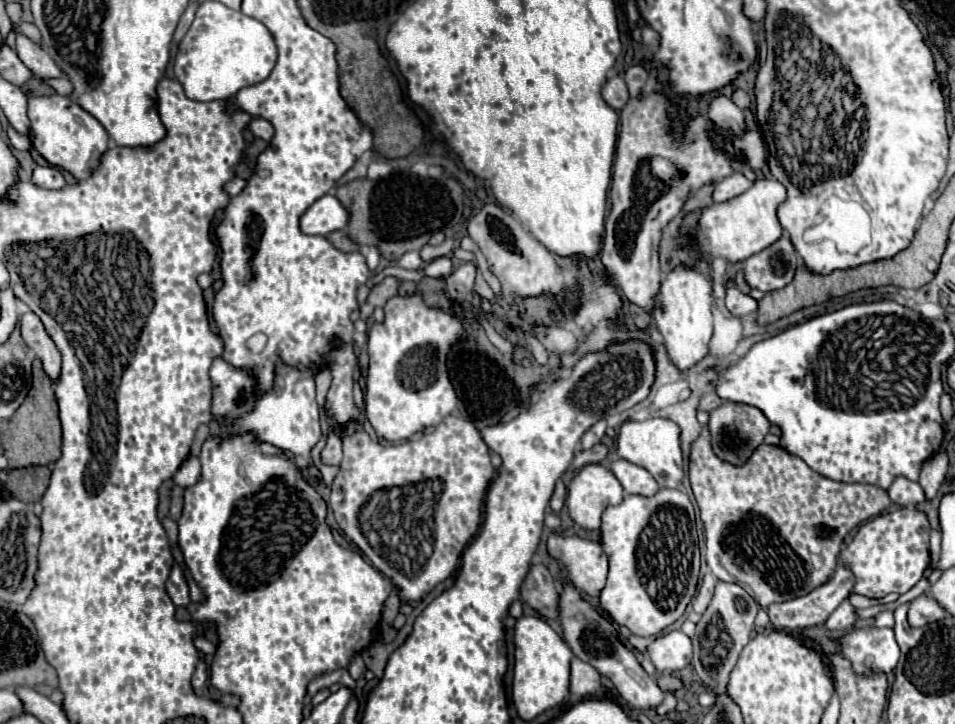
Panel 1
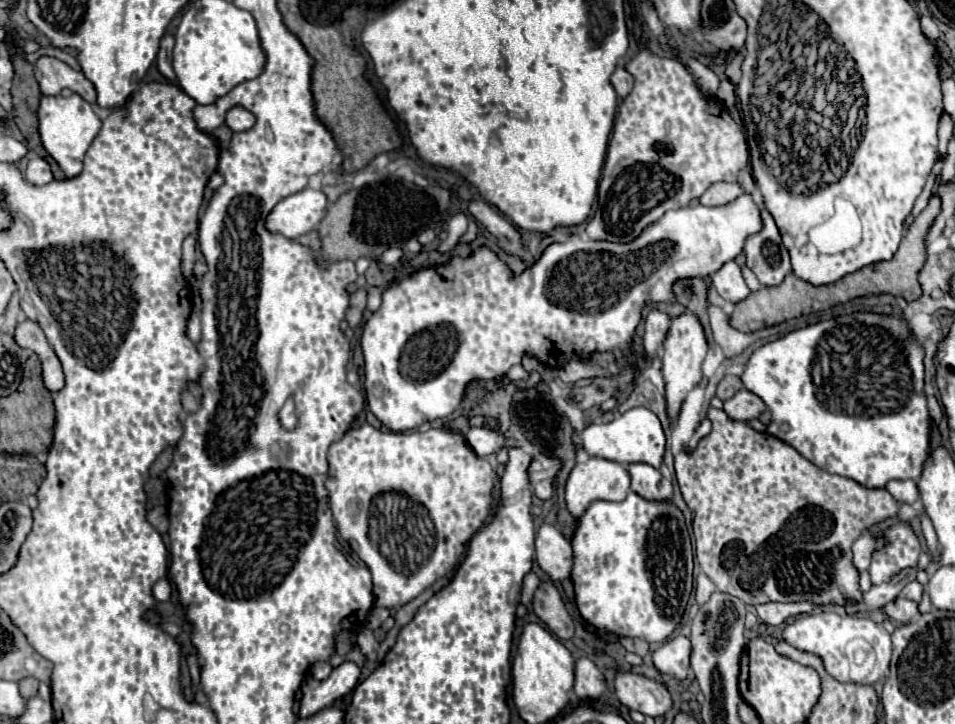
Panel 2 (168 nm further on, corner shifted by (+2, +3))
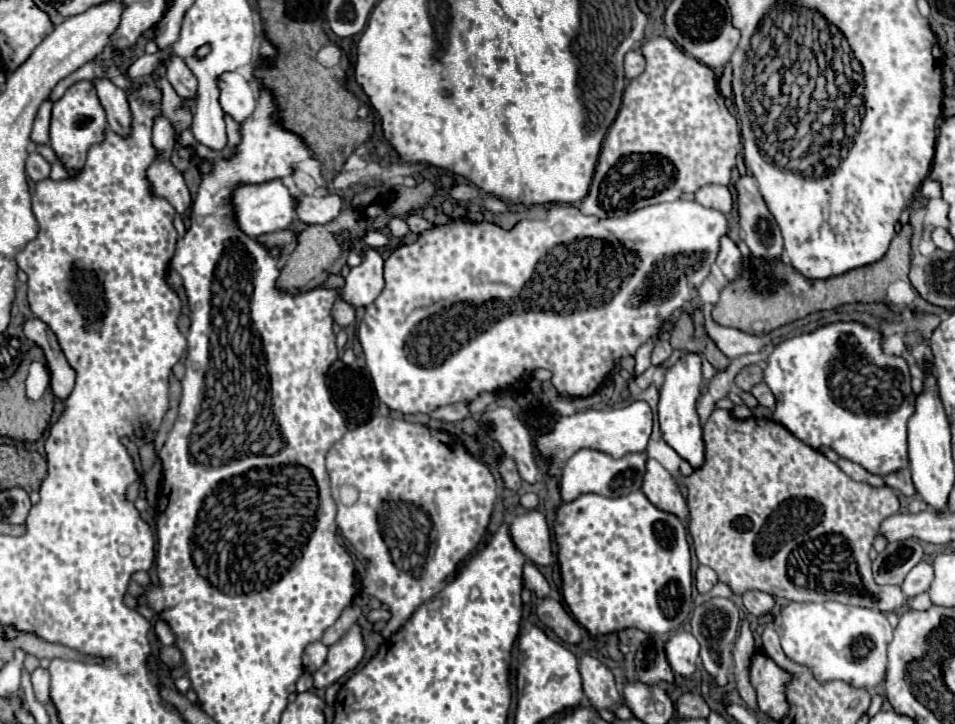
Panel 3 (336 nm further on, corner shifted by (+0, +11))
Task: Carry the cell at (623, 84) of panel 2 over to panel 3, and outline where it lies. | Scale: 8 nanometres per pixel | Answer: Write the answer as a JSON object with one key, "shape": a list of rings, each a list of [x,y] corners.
{"shape":[[[634,49],[634,51],[630,51],[630,53],[626,55],[624,71],[626,71],[626,77],[628,77],[628,79],[638,77],[638,75],[644,71],[644,67],[646,67],[646,59],[644,59],[644,55],[642,55],[638,49]]]}

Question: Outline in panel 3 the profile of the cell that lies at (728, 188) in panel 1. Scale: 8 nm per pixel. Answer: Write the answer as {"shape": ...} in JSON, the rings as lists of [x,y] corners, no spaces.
{"shape":[[[704,185],[696,191],[694,199],[700,205],[704,205],[708,209],[716,209],[720,213],[730,213],[730,209],[732,209],[730,189],[722,187],[722,185]]]}

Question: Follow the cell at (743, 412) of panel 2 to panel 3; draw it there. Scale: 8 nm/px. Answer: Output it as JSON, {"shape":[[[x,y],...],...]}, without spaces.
{"shape":[[[766,383],[756,385],[756,387],[752,389],[752,395],[758,399],[758,403],[760,403],[760,405],[764,405],[764,407],[768,407],[768,409],[774,409],[776,399],[774,399],[774,393],[770,391],[770,387],[768,387]]]}

